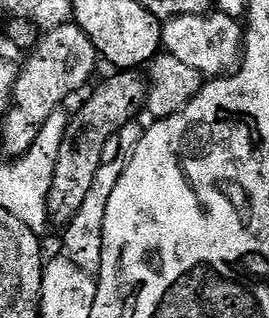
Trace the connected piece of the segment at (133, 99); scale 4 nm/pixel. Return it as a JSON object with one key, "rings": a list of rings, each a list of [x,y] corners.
{"rings":[[[116,71],[112,75],[85,99],[84,106],[76,114],[71,114],[50,185],[48,220],[53,226],[66,227],[74,215],[78,215],[90,186],[94,184],[94,175],[98,175],[102,165],[106,139],[119,137],[126,123],[137,120],[141,116],[139,113],[145,112],[148,103],[147,80],[136,71]]]}

